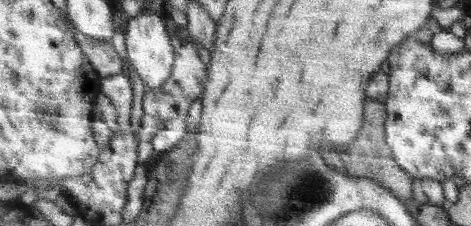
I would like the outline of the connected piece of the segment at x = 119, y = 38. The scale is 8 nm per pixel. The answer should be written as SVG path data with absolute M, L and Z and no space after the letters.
M117 24L115 28L115 36L109 40L115 48L115 52L121 56L121 60L125 62L125 74L129 78L129 82L133 82L135 86L135 108L133 108L133 128L137 128L137 134L139 134L139 128L141 128L141 120L143 120L143 114L145 114L145 108L143 108L143 102L145 102L145 94L147 94L147 86L145 82L135 74L133 66L127 62L125 58L125 50L127 50L127 44L125 44L125 34L119 30L121 26Z

